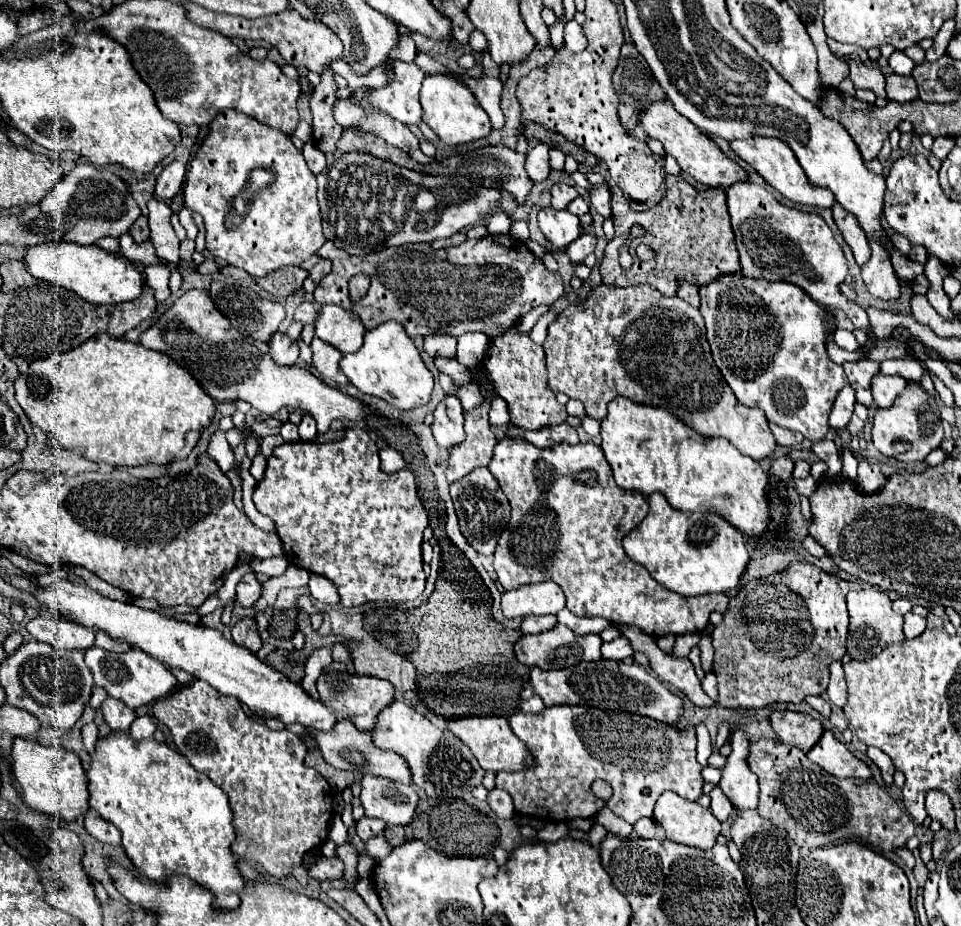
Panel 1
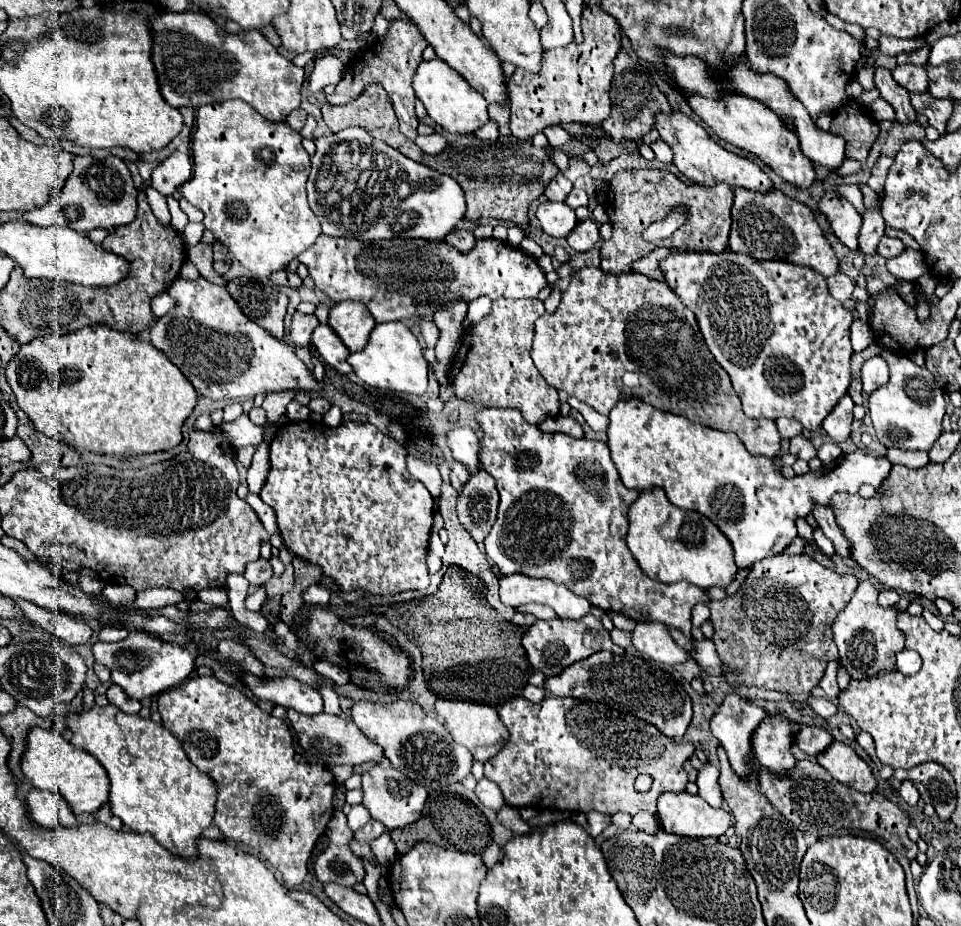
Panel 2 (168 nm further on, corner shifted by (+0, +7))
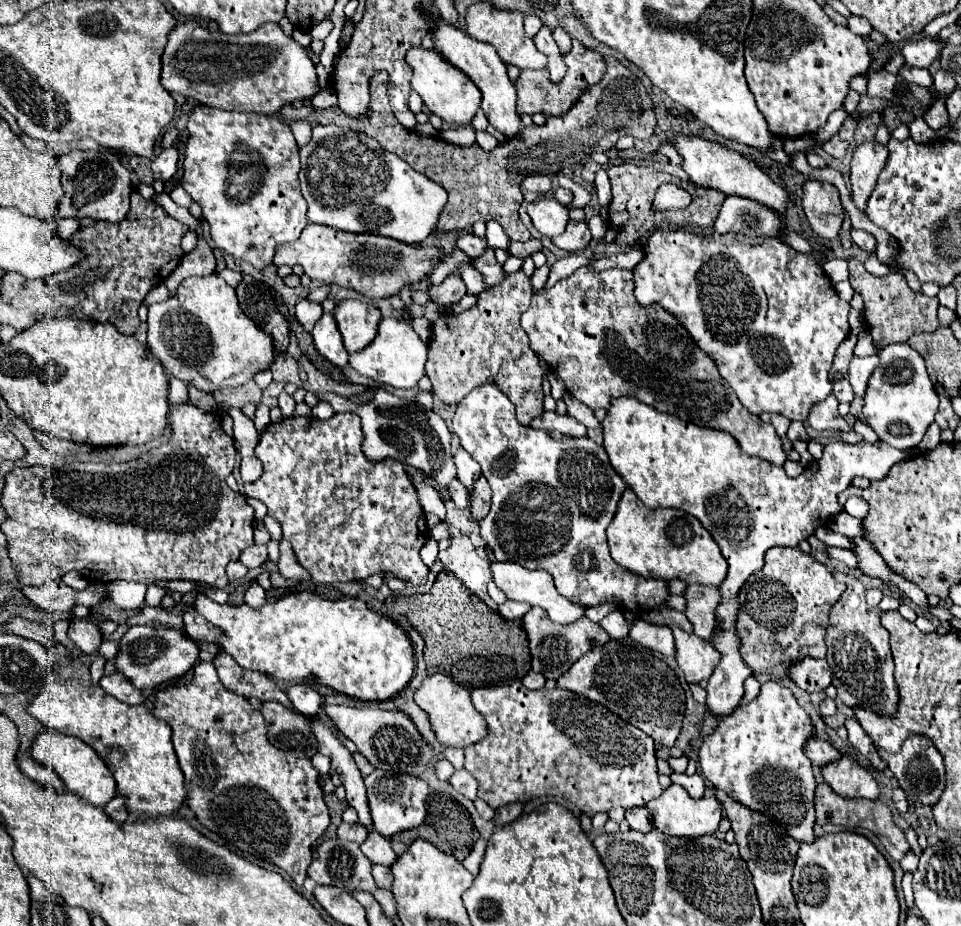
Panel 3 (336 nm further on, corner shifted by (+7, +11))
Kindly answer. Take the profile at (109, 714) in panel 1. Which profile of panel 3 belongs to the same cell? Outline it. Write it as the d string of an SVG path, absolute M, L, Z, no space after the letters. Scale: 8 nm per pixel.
M118 672L110 674L110 676L102 676L100 686L104 688L104 692L108 692L110 696L118 698L124 704L142 704L142 692L138 688L132 688L132 684L128 684L128 680L124 680L124 676L120 676Z

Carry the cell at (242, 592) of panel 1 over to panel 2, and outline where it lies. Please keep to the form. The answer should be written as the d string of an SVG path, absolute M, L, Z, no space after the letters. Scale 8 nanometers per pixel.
M259 558L259 560L251 562L251 564L247 564L247 568L245 568L245 574L243 574L243 576L249 580L249 584L265 586L265 584L269 582L269 578L273 576L273 568L271 568L269 560Z

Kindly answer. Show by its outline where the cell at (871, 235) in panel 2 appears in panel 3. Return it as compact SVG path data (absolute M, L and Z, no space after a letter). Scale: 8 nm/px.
M866 142L854 150L852 168L850 168L850 184L852 184L852 200L860 212L866 212L868 198L876 186L878 174L882 172L888 160L888 150L880 144Z

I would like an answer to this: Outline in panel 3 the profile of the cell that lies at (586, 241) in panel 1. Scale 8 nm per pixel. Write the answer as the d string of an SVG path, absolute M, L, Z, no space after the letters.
M570 220L566 226L566 232L552 238L554 246L560 250L566 250L566 252L582 252L590 240L592 240L592 234L590 234L590 228L584 220L582 222Z

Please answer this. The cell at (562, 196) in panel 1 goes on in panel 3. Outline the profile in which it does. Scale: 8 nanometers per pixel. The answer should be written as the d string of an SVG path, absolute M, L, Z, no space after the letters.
M528 176L522 182L522 188L526 188L528 192L536 192L536 194L548 194L552 190L552 180L548 176Z

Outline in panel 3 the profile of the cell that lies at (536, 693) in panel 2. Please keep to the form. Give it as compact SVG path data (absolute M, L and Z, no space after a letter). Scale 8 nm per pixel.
M528 672L524 678L522 678L522 684L528 688L528 690L538 690L538 688L544 688L544 682L546 678L542 674L536 674L536 672Z

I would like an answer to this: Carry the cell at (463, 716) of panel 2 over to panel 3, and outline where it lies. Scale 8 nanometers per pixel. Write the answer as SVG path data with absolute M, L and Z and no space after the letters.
M434 674L424 680L424 684L416 690L414 696L416 704L428 712L432 728L436 732L436 738L444 746L454 746L454 748L466 748L470 744L476 744L488 734L488 724L484 722L484 716L474 708L470 692L454 682L450 682L448 676L444 674Z

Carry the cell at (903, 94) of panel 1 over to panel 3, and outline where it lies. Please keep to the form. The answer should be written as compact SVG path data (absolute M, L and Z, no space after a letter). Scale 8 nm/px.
M902 66L900 72L898 72L904 80L912 82L912 84L918 84L918 86L930 86L932 80L930 80L930 72L924 70L924 68L910 68L910 66Z

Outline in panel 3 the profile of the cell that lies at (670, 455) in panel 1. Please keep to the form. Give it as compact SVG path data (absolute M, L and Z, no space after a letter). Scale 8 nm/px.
M612 398L602 428L602 446L612 468L634 490L640 502L646 508L678 508L696 516L712 534L728 562L728 576L718 586L722 600L716 610L716 622L722 632L712 634L712 644L720 650L722 660L706 686L708 712L718 720L726 718L742 704L744 680L752 674L740 658L740 642L734 632L738 612L736 594L740 586L764 566L764 552L768 548L796 548L814 528L826 526L828 520L842 510L836 496L844 492L856 476L868 480L884 478L896 462L908 458L908 452L888 448L884 442L832 442L824 446L821 459L812 462L798 478L790 478L782 468L740 452L728 432L684 422L636 398Z

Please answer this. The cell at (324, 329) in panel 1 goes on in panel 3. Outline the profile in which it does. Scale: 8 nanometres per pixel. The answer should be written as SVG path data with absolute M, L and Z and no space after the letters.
M342 300L334 308L334 318L344 338L344 348L348 352L358 352L372 342L382 316L372 302Z

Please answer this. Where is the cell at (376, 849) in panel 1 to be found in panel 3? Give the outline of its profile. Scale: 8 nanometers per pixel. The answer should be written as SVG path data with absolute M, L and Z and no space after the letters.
M370 832L368 838L360 844L360 850L366 858L372 860L372 864L392 866L396 862L396 852L390 846L390 838L380 836L378 832Z

